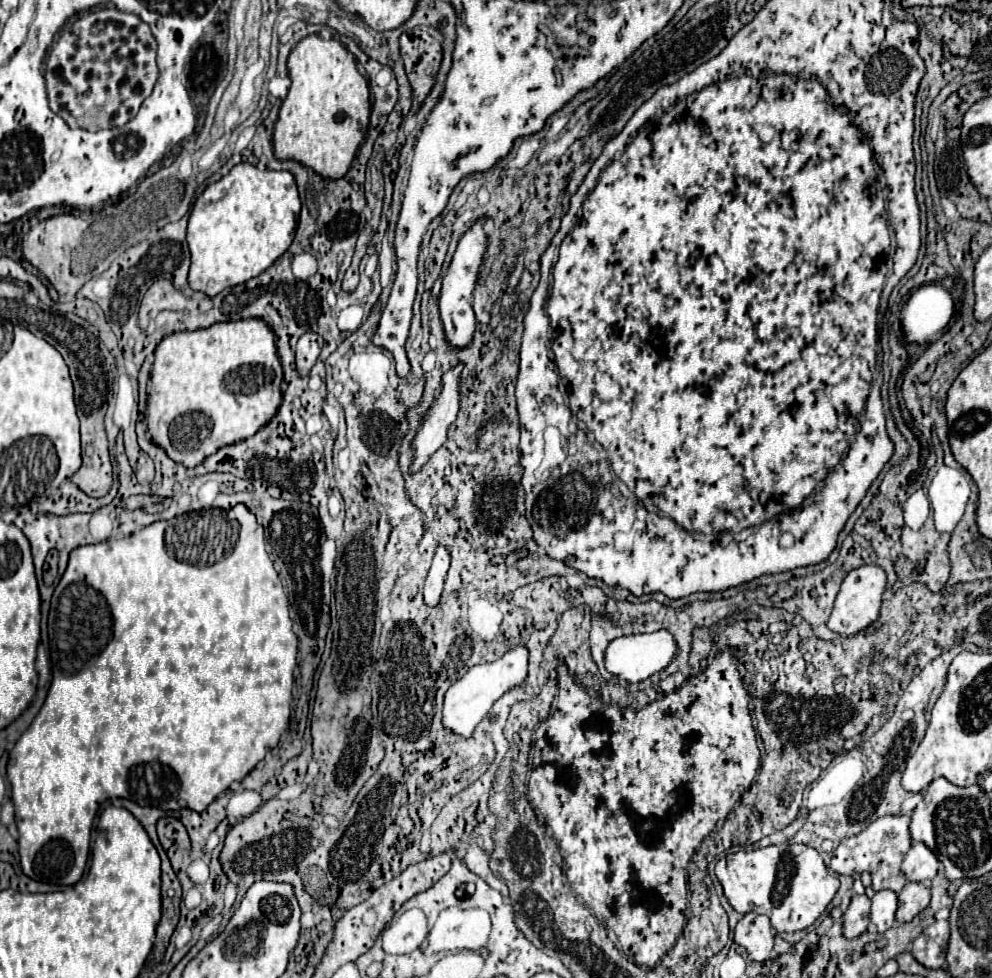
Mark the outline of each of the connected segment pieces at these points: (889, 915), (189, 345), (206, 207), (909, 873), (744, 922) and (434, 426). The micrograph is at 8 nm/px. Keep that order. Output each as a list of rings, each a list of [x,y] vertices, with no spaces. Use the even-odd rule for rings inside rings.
[[[877,891],[871,899],[871,923],[879,933],[887,931],[895,923],[897,895],[893,891]]]
[[[261,319],[171,333],[155,349],[145,413],[147,429],[173,461],[195,467],[217,449],[243,441],[267,425],[281,405],[281,381],[275,335]]]
[[[251,163],[235,165],[225,177],[205,187],[189,213],[189,287],[215,297],[227,287],[257,277],[289,249],[299,211],[301,201],[289,171],[259,171]]]
[[[913,843],[901,865],[907,881],[917,881],[917,883],[929,883],[937,875],[939,867],[941,863],[933,855],[933,851],[927,849],[927,845],[923,843]]]
[[[747,913],[735,927],[735,943],[745,947],[749,959],[767,961],[773,949],[775,929],[769,923],[769,917],[759,913]]]
[[[459,363],[443,373],[439,395],[435,397],[433,405],[425,413],[423,423],[411,443],[413,461],[409,465],[409,473],[417,473],[427,463],[427,459],[447,441],[447,429],[457,419],[457,411],[459,411],[461,371],[463,371],[463,365]]]

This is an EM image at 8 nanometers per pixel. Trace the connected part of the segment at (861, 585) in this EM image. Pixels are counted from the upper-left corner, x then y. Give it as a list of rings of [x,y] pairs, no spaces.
[[[861,565],[859,569],[853,569],[845,577],[845,581],[837,593],[835,607],[833,607],[833,613],[827,623],[829,629],[839,635],[855,635],[855,633],[867,629],[871,623],[875,623],[879,619],[885,585],[887,585],[887,577],[885,577],[883,569],[879,569],[877,565]]]

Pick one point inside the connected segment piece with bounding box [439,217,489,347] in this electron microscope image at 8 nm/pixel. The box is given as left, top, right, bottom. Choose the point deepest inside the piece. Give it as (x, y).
(455, 300)

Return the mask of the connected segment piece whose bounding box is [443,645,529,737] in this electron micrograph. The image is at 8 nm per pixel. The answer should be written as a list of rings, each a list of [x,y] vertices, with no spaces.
[[[523,645],[509,649],[501,659],[485,665],[471,667],[459,681],[455,681],[447,693],[445,693],[445,705],[443,705],[443,725],[461,737],[471,737],[473,729],[479,725],[479,721],[487,715],[487,711],[493,707],[493,703],[511,687],[521,685],[527,679],[527,649]]]

